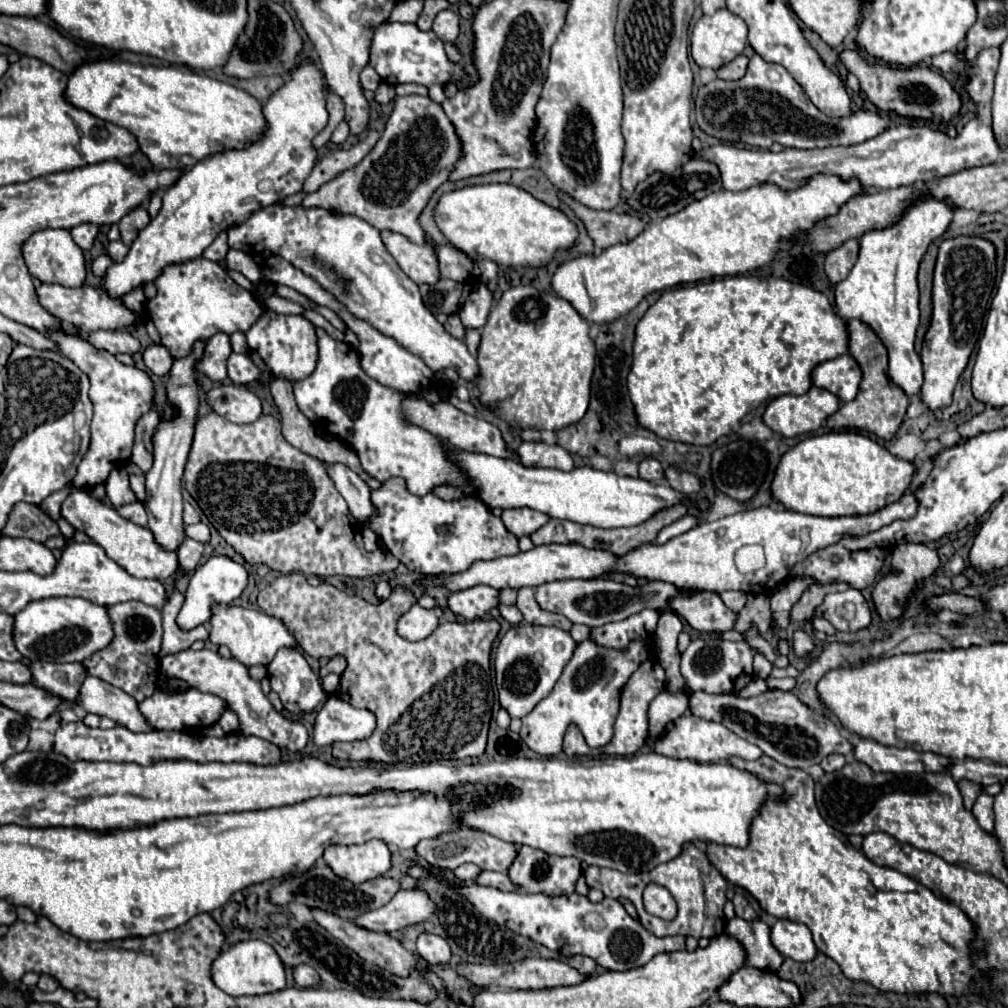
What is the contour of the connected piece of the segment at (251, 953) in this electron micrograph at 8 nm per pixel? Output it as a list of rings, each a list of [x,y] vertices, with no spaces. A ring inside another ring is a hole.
[[[245,940],[229,946],[213,962],[211,968],[213,982],[231,996],[261,996],[269,992],[279,992],[285,988],[285,968],[279,954],[263,940]]]

